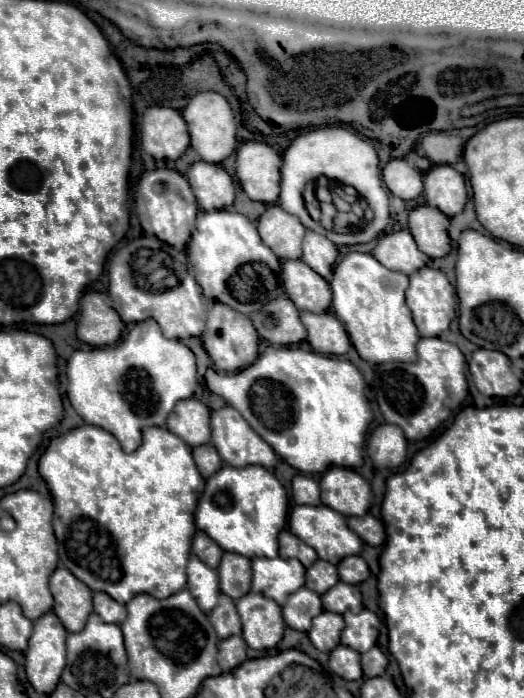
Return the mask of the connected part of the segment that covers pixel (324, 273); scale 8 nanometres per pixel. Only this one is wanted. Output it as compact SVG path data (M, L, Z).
M306 230L302 260L328 282L332 280L332 268L336 264L336 258L338 258L338 250L326 236Z

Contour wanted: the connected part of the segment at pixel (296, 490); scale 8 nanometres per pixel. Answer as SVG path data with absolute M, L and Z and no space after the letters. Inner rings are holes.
M294 476L292 480L292 496L296 504L312 504L318 506L320 504L320 488L318 482L308 478L308 476Z

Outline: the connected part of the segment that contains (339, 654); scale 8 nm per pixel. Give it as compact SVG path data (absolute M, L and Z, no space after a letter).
M336 646L330 652L330 670L344 680L358 680L362 678L362 668L360 668L360 654L348 646Z

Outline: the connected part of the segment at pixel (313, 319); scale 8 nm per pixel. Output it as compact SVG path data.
M302 312L300 320L308 330L308 342L316 352L340 356L350 350L350 338L342 322L332 312Z

